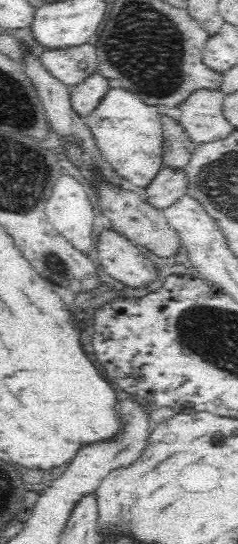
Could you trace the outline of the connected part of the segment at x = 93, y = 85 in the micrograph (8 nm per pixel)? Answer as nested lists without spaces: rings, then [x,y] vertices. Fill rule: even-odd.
[[[96,73],[87,76],[82,82],[72,85],[69,87],[69,103],[72,110],[80,117],[85,117],[110,86],[110,82],[106,82],[103,76]]]

